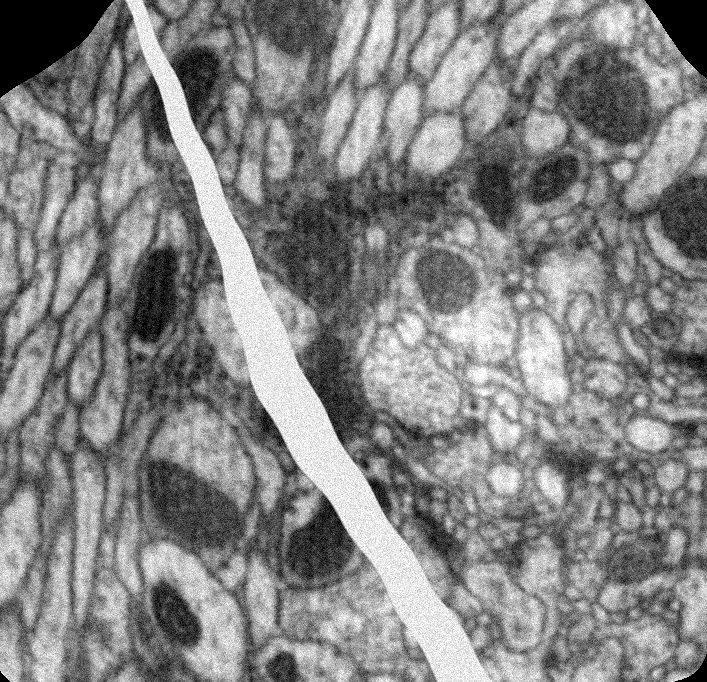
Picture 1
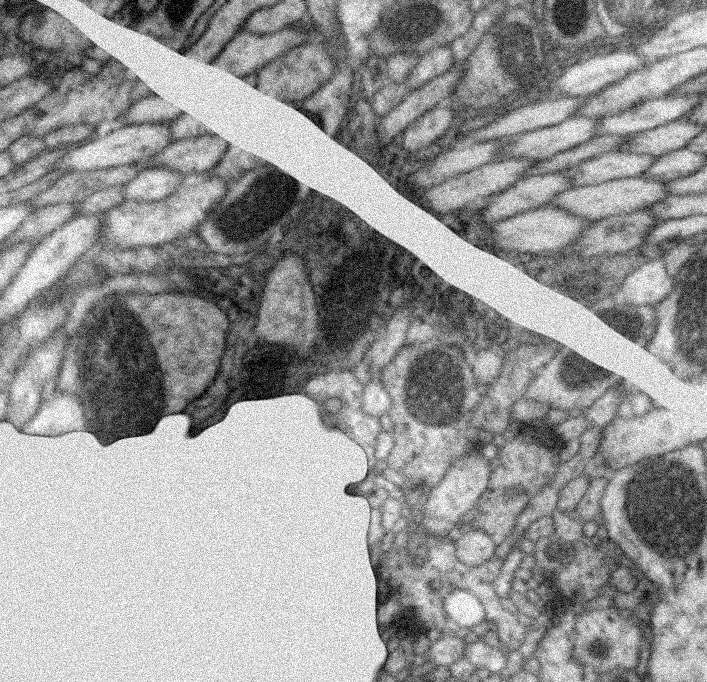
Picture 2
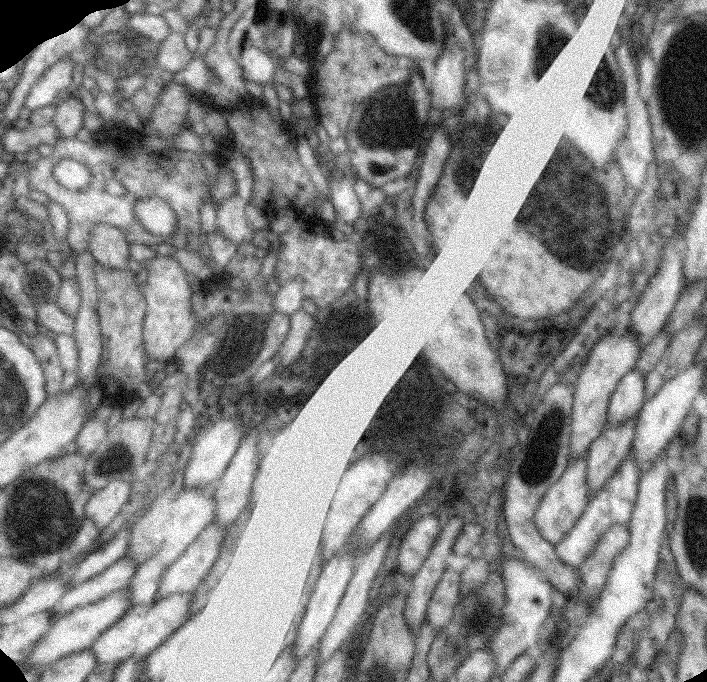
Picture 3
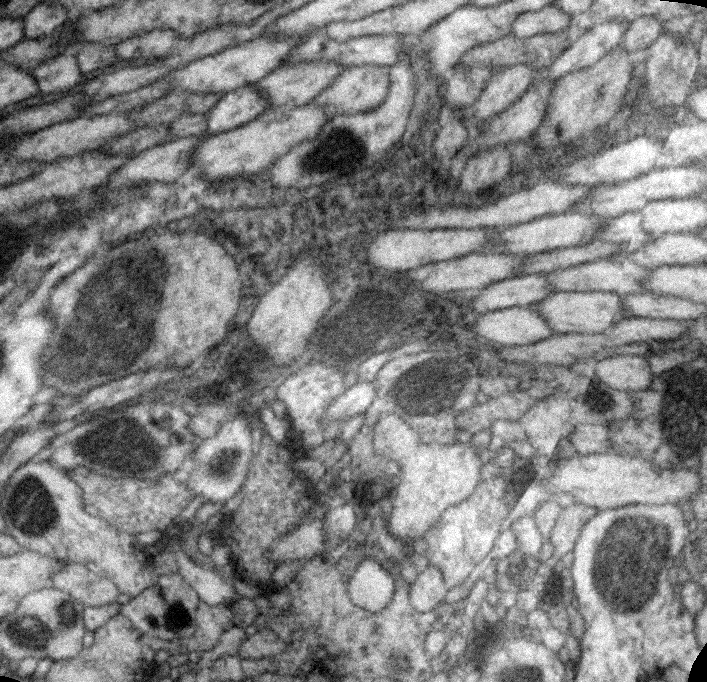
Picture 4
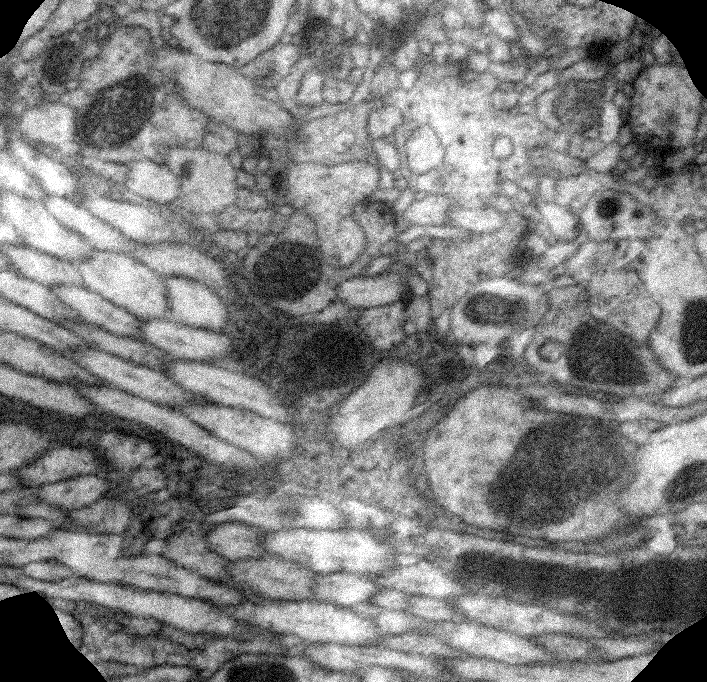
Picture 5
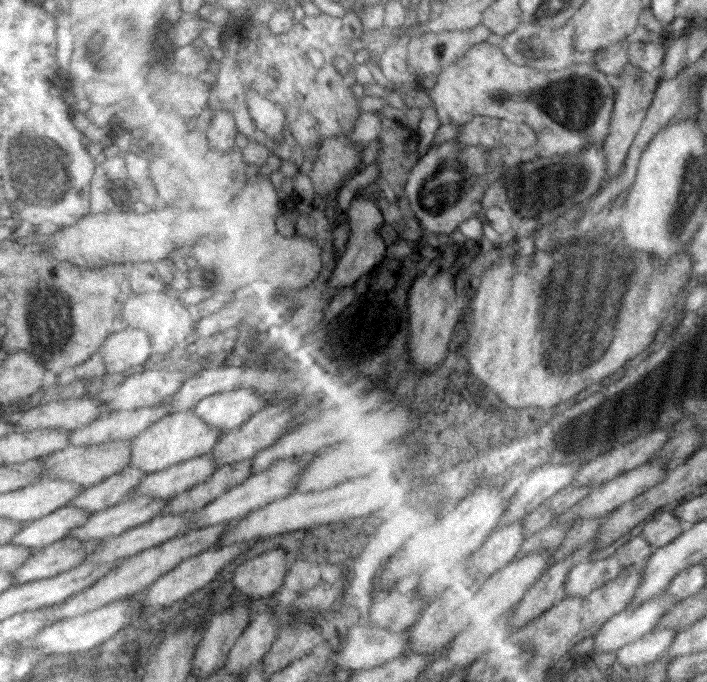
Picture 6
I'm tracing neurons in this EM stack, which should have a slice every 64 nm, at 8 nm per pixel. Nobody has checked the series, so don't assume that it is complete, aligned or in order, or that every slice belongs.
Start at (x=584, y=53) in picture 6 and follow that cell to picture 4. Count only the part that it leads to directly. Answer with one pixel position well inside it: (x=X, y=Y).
(x=79, y=581)

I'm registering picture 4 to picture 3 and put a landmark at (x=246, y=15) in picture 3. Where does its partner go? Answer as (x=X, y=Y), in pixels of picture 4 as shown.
(x=158, y=639)

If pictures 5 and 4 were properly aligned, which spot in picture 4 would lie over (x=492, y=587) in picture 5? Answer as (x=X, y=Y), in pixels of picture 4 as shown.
(x=115, y=183)

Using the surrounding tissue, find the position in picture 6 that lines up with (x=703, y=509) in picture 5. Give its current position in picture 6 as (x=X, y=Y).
(x=701, y=241)

